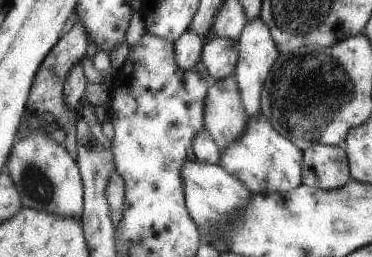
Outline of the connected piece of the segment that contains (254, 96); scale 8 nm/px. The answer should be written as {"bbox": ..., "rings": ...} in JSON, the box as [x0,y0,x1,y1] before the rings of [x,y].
{"bbox":[233,17,278,117],"rings":[[[259,17],[248,21],[245,27],[241,29],[241,33],[239,33],[235,42],[238,44],[238,57],[233,75],[237,89],[239,89],[241,105],[243,105],[247,117],[253,117],[255,113],[261,111],[261,103],[259,103],[261,101],[261,89],[267,75],[269,75],[269,69],[274,67],[278,51],[273,44],[267,25]]]}

